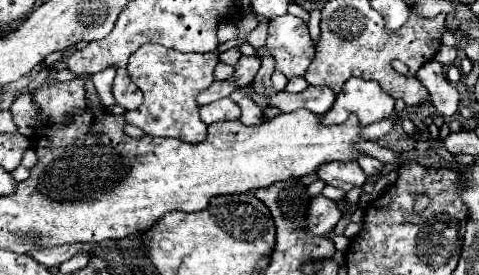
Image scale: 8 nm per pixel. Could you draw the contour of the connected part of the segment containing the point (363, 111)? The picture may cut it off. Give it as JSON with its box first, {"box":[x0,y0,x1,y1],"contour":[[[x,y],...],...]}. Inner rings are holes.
{"box":[323,78,395,126],"contour":[[[351,78],[337,94],[337,100],[333,108],[323,116],[323,122],[341,124],[345,118],[349,118],[349,114],[357,114],[361,118],[361,124],[367,126],[391,116],[393,104],[395,100],[389,98],[389,94],[385,94],[377,82]]]}

